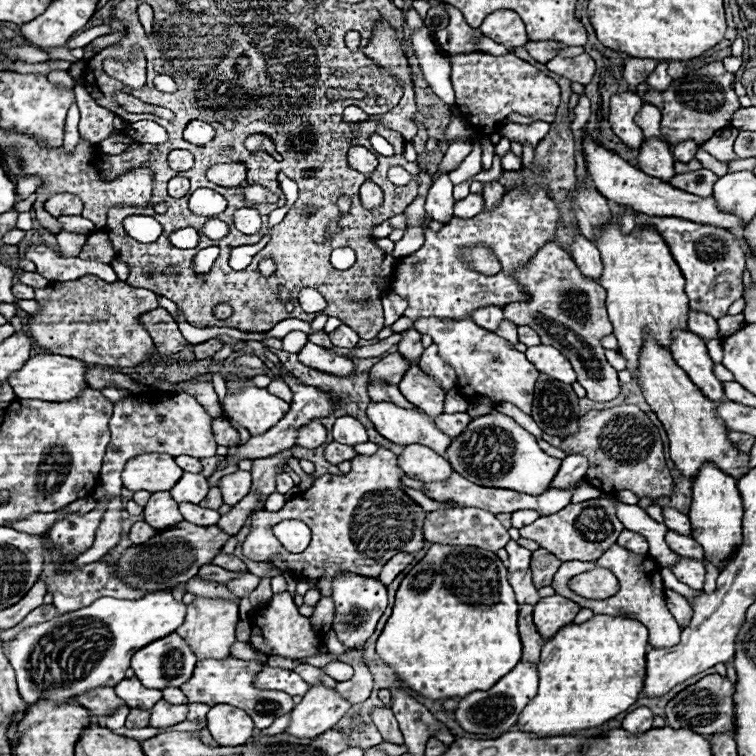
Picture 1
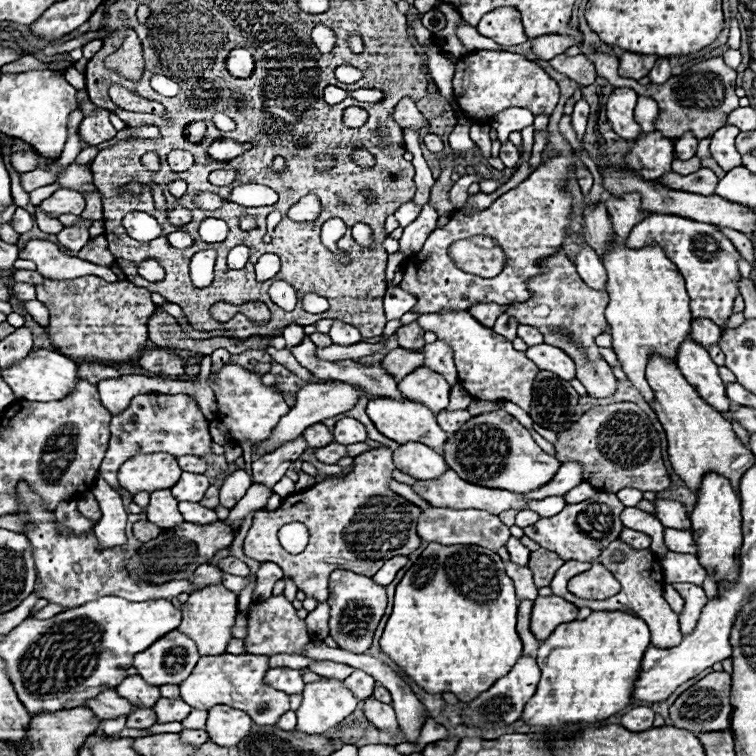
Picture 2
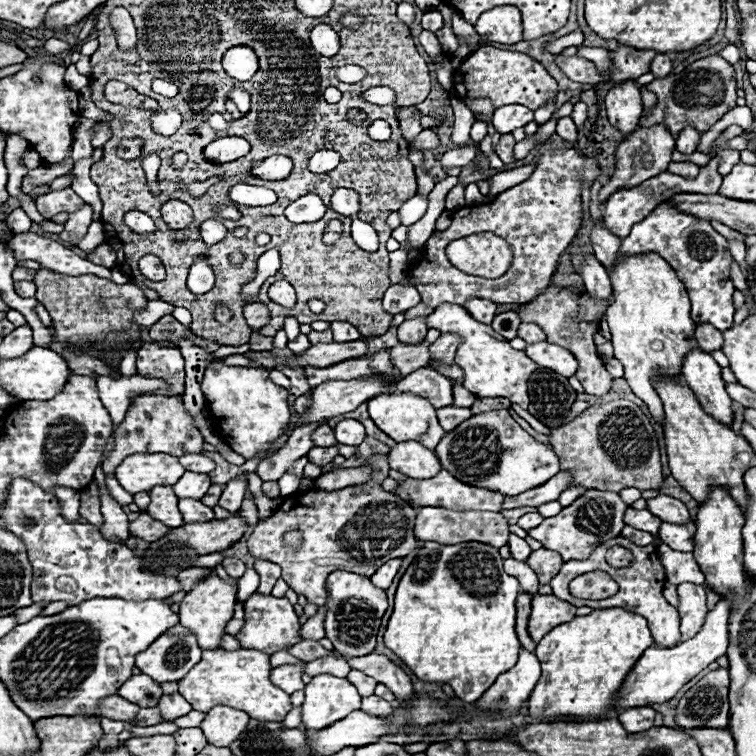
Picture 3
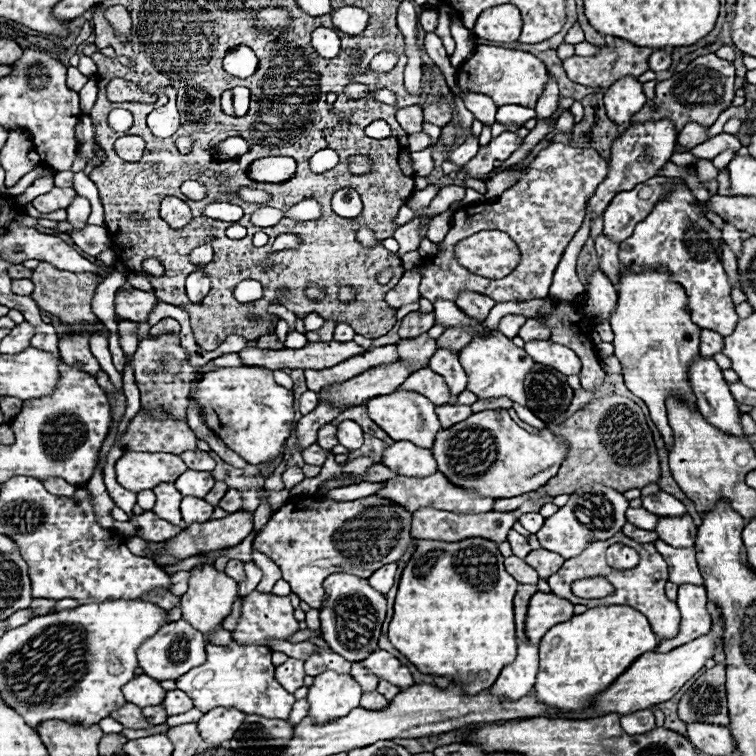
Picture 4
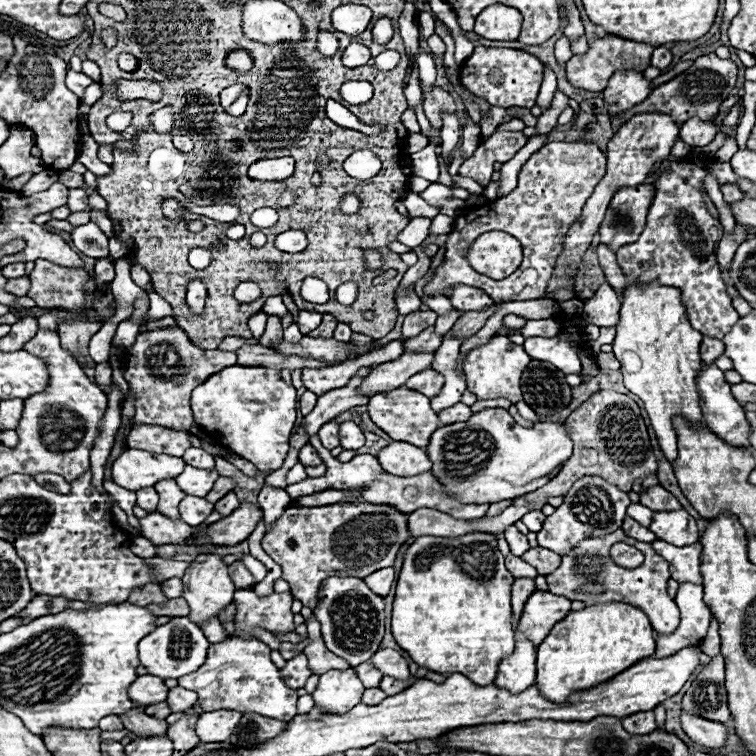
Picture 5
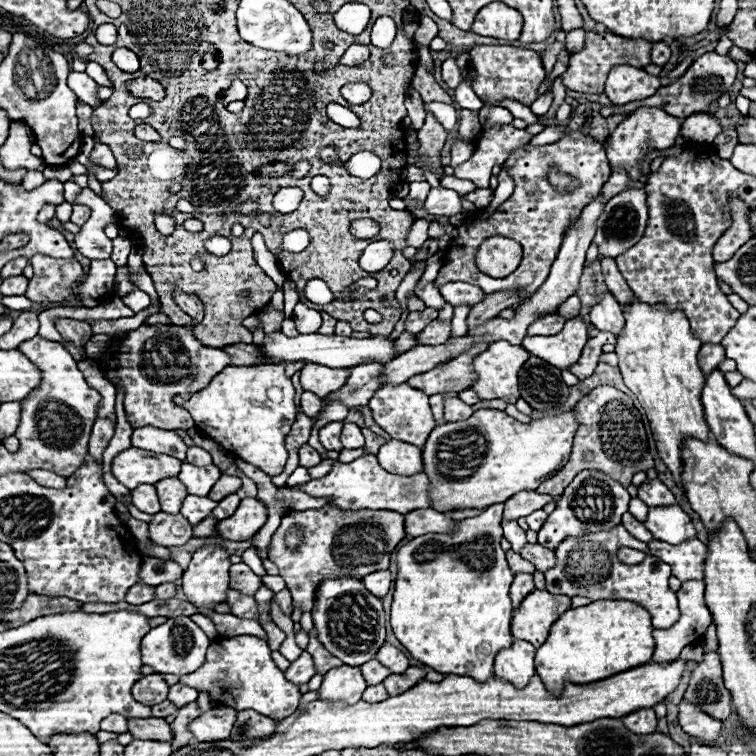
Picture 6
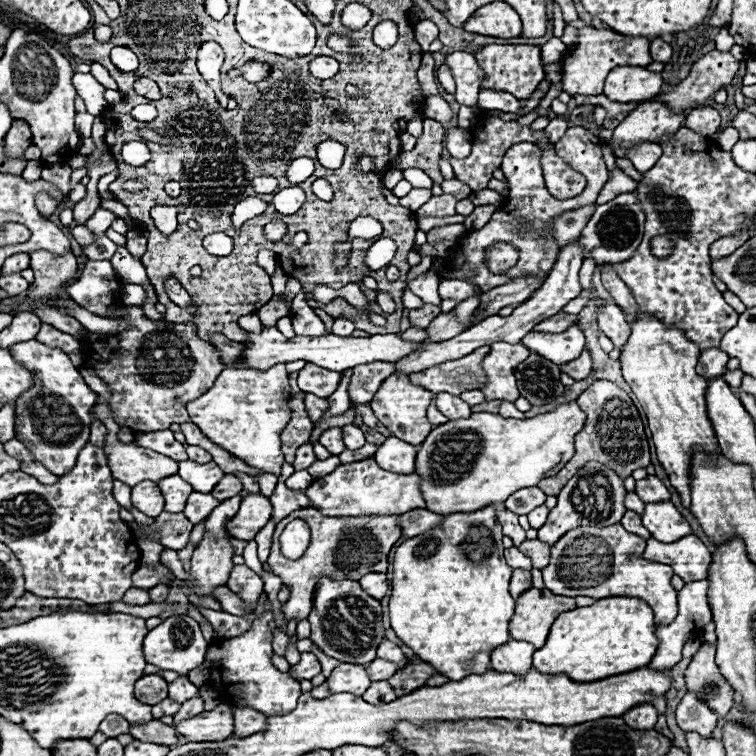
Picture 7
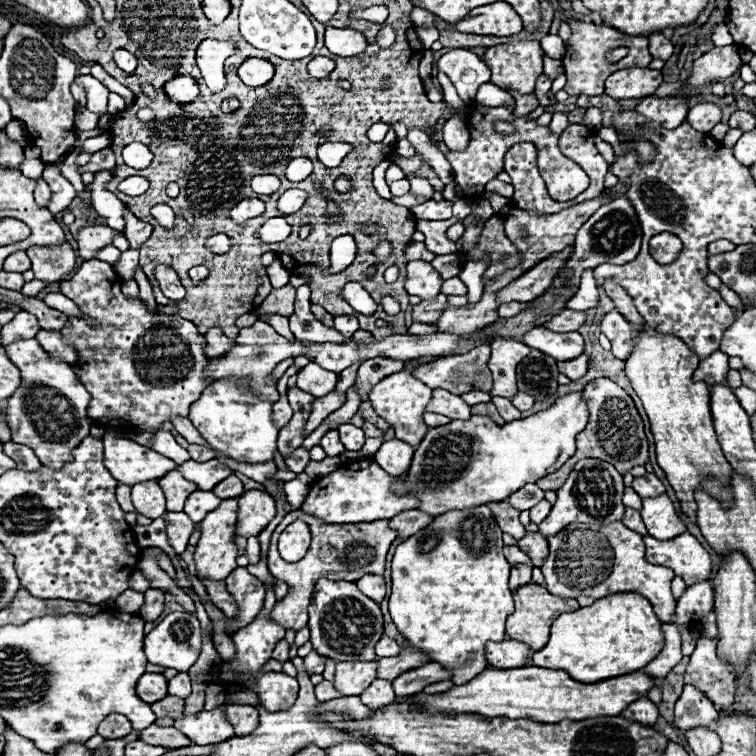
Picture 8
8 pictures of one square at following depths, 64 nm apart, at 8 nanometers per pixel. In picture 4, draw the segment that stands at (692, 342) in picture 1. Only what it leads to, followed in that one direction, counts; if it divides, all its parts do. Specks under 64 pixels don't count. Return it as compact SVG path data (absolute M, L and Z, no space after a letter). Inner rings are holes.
M696 358L690 366L690 384L698 398L700 414L720 432L736 438L746 438L740 410L730 394L728 382L718 364L710 358Z

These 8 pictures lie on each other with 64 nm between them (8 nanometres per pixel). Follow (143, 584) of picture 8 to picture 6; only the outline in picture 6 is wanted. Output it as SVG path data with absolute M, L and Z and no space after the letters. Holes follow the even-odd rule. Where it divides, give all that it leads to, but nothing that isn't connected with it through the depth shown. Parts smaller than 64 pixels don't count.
M146 558L140 568L140 580L146 586L158 586L164 582L174 582L182 576L182 568L176 562L160 560L160 558Z

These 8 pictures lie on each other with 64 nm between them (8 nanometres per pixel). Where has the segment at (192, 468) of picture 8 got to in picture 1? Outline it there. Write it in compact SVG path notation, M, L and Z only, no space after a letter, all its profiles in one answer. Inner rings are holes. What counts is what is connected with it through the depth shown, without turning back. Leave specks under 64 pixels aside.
M184 472L184 476L178 480L178 484L170 490L170 494L174 494L174 500L180 502L192 502L198 504L206 494L208 494L208 480L202 474L192 474L192 472Z

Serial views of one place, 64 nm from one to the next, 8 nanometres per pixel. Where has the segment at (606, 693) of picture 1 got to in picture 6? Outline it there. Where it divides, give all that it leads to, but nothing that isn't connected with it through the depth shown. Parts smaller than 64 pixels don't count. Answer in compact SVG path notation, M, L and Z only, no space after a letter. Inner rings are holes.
M596 600L588 606L566 610L552 626L550 636L546 642L536 650L536 674L544 680L544 684L550 688L550 692L558 694L562 690L564 682L574 682L574 684L588 684L596 680L604 680L608 676L620 674L624 670L642 666L652 660L654 654L654 638L652 638L652 622L650 622L650 612L634 604L632 600Z

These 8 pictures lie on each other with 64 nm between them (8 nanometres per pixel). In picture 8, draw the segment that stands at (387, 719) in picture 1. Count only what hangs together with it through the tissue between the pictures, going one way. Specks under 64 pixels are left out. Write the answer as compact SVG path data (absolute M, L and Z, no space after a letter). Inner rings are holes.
M376 678L362 694L362 702L368 706L368 708L382 708L382 704L390 704L390 700L394 700L394 690L392 690L392 684L388 680L380 680Z

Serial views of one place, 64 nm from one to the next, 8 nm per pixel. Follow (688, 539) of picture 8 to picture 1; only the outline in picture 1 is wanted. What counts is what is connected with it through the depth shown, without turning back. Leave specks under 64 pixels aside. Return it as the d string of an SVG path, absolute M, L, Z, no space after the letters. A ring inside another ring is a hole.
M680 556L680 560L678 560L676 564L672 564L672 566L668 566L668 568L672 570L672 574L674 574L680 582L688 584L690 588L698 588L698 590L702 590L706 568L704 568L704 564L702 564L700 560Z

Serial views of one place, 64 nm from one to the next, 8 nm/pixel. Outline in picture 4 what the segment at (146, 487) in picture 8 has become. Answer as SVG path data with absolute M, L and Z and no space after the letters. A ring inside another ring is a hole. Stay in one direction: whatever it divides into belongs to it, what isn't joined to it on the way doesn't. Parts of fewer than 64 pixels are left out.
M142 490L138 492L138 506L144 508L144 510L152 510L156 504L156 498L154 498L154 492L152 490Z

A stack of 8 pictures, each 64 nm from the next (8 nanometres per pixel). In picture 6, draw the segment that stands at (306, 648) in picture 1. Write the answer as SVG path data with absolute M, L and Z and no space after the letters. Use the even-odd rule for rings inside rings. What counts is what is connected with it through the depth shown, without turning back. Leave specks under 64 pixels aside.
M284 588L284 590L280 590L276 596L274 596L274 602L278 602L280 604L280 608L282 608L282 612L284 614L292 614L292 608L290 608L290 604L292 604L292 598L290 598L290 592ZM228 590L228 598L226 598L226 604L230 606L230 612L238 618L244 618L246 612L248 612L248 618L256 618L256 602L254 598L250 596L242 596L240 592L236 590Z

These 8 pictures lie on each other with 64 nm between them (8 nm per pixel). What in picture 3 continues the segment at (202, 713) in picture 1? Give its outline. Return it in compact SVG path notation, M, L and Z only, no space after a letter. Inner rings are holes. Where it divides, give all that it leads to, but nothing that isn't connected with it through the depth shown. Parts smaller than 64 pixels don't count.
M192 710L190 714L186 714L186 716L180 716L178 720L174 720L174 724L176 724L178 728L184 728L184 726L198 726L198 724L204 720L204 716L206 716L206 714Z

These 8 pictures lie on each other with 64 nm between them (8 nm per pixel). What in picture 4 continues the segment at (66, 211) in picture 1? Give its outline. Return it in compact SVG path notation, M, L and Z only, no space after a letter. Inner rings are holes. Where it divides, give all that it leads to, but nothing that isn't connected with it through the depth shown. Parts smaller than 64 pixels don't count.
M52 188L48 194L42 194L38 198L32 200L32 206L42 212L42 214L48 214L48 212L54 212L58 208L68 208L72 198L74 198L74 190L72 188Z

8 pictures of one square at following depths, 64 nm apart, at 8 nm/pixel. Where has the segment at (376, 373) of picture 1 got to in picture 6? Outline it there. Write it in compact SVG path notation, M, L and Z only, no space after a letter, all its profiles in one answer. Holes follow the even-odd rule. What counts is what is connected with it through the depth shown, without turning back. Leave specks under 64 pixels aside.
M432 320L420 334L418 334L418 344L444 344L452 334L452 324L450 322L440 322Z

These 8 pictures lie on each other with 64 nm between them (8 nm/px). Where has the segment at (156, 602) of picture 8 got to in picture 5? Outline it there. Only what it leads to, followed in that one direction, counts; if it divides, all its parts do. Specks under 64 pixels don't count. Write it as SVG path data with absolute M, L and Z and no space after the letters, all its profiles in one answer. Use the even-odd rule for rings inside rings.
M170 578L160 584L166 598L180 598L182 596L182 578Z

